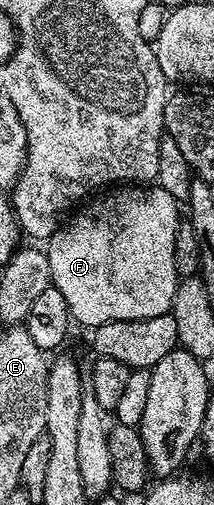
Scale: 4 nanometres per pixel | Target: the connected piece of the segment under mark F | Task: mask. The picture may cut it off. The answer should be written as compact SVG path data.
M157 185L114 189L106 194L110 193L96 200L91 207L84 208L79 215L71 214L44 243L48 269L52 269L50 282L60 289L60 293L64 293L71 320L75 324L83 323L87 329L99 327L108 321L140 321L170 314L180 282L176 260L172 257L180 222L179 200L174 199L172 193L164 193L164 189Z

